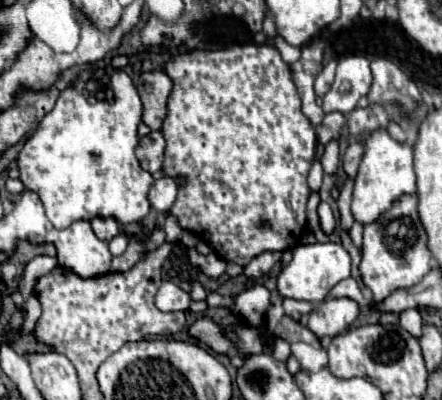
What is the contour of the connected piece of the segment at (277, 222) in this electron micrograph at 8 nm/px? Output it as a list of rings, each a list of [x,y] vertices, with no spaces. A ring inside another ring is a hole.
[[[244,44],[244,46],[230,46],[226,50],[206,50],[206,52],[190,52],[190,54],[180,54],[174,60],[164,64],[164,72],[172,76],[174,90],[168,100],[168,116],[162,126],[162,136],[166,140],[166,160],[164,160],[164,172],[168,176],[186,176],[186,188],[182,188],[176,196],[174,206],[170,212],[178,218],[178,224],[184,230],[190,230],[196,234],[200,240],[204,240],[212,250],[224,260],[224,262],[236,262],[240,266],[246,266],[254,256],[266,250],[292,250],[298,244],[298,238],[306,230],[306,202],[310,196],[308,188],[308,172],[314,162],[314,152],[316,152],[316,130],[310,124],[310,120],[302,114],[300,110],[300,96],[296,92],[296,86],[292,82],[292,72],[290,66],[282,60],[280,52],[270,46],[270,44]],[[260,222],[266,222],[262,226]]]

